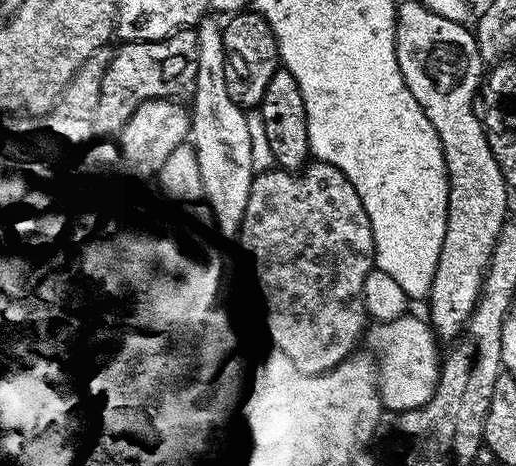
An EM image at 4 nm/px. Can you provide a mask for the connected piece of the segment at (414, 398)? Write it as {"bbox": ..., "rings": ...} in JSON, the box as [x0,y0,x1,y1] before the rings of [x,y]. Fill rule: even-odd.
{"bbox":[365,312,441,412],"rings":[[[408,312],[402,318],[392,322],[375,322],[365,334],[365,342],[371,345],[372,352],[379,357],[379,362],[377,361],[377,389],[382,405],[386,409],[388,406],[389,409],[395,410],[394,412],[417,410],[419,407],[424,406],[434,394],[441,373],[439,350],[435,347],[437,335],[424,319],[423,323],[421,319],[414,318],[413,314]]]}

